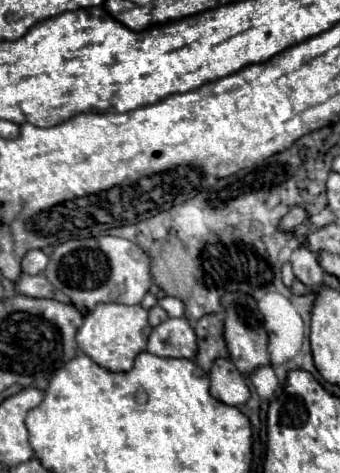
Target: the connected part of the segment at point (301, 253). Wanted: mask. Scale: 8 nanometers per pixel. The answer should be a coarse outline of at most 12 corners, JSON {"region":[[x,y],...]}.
{"region":[[306,245],[292,251],[294,275],[308,287],[322,285],[324,269]]}

